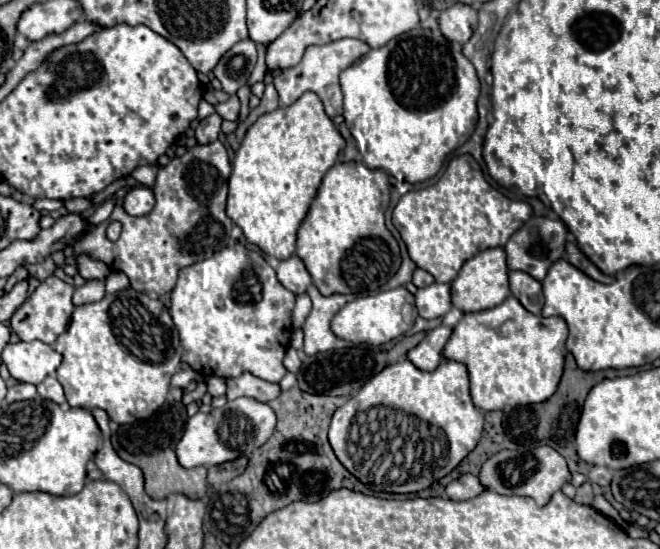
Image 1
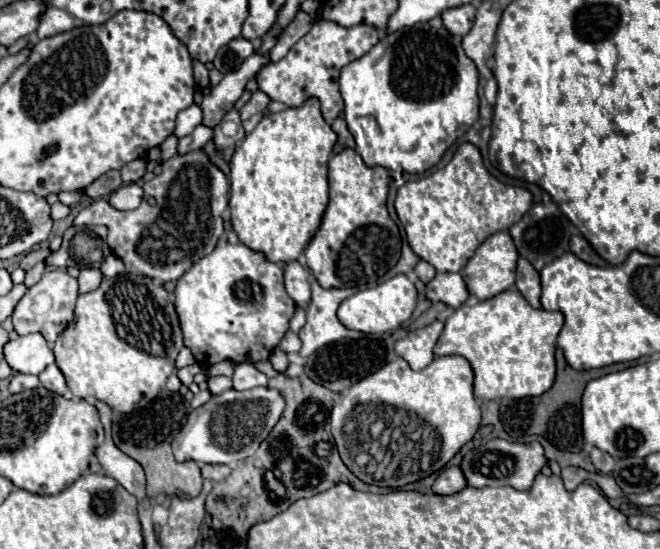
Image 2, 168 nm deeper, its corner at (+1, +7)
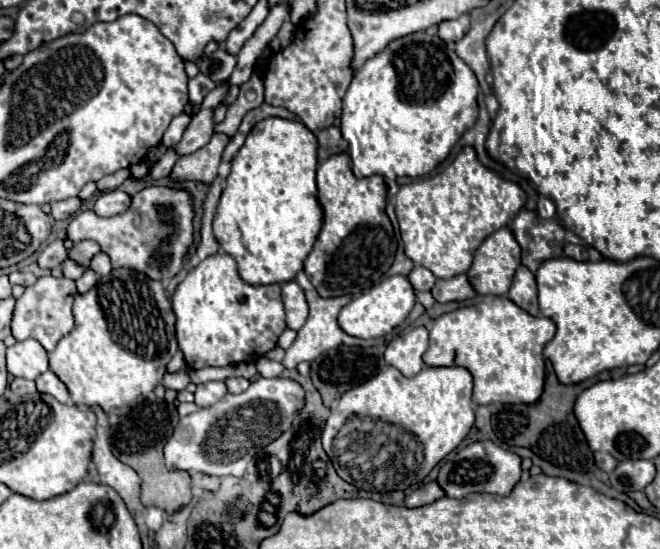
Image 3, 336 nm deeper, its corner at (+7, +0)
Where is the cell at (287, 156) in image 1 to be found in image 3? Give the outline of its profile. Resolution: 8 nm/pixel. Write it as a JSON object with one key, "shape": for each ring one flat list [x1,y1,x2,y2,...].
{"shape":[[265,118,255,124,245,144,231,160,231,174,221,194,217,216,213,222,213,234,221,248,239,264,239,276,249,284,273,284,293,280,303,268,303,260,311,252,317,234,323,224,323,210,317,200,317,148,315,134,299,120]]}

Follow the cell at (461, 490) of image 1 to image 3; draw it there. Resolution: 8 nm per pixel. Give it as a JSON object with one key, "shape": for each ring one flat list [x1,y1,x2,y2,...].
{"shape":[[433,480,433,482,427,482,427,484,423,484,421,488,417,488,413,494,409,494,409,496,405,498,405,504,407,504,409,508,417,508,417,506,431,504,431,502,443,498,443,496,445,496,443,488]]}

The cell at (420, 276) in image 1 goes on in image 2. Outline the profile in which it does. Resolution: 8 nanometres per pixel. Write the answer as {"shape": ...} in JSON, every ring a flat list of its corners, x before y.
{"shape":[[419,261,417,263,417,267,415,267,415,275,423,281,423,283,429,283,433,277,435,277,435,267,431,265,431,263,427,263,427,261]]}

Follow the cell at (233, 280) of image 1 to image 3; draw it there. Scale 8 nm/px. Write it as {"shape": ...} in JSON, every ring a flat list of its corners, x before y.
{"shape":[[217,252,205,258,203,262,199,262,195,268,191,268,185,280,175,288,171,304,177,318,175,326,177,326,179,348,185,354,187,366,195,370,205,366,229,366,239,362,255,362,277,346,279,334,287,328,279,284,253,286,243,282,241,276,237,274,235,260,225,252]]}

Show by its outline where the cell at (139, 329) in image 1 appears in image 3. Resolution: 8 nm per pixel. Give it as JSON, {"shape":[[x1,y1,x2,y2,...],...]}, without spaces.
{"shape":[[115,270,115,274,109,280,101,280,89,292,75,296,73,316,75,328,59,340,53,352,49,352,49,368,67,386,75,404,101,406,107,414,111,414,117,408,133,404,139,396,147,396,155,390,157,384,163,382,167,362,177,352,177,340,175,314,171,310,171,302,165,296,161,282,149,280,139,272]]}

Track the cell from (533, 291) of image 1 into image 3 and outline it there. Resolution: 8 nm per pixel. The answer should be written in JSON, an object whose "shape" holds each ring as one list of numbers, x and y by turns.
{"shape":[[519,266,513,278,513,284,507,294,517,306,521,306,531,316,539,316,539,300,537,300,537,284,533,272,529,268]]}

